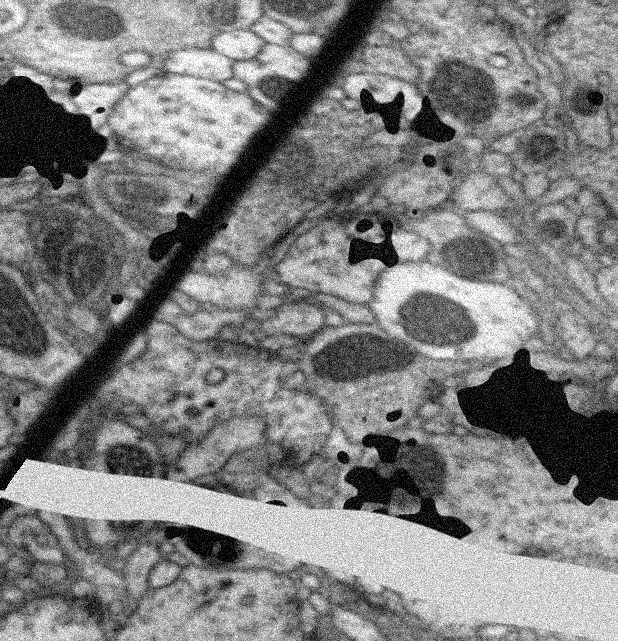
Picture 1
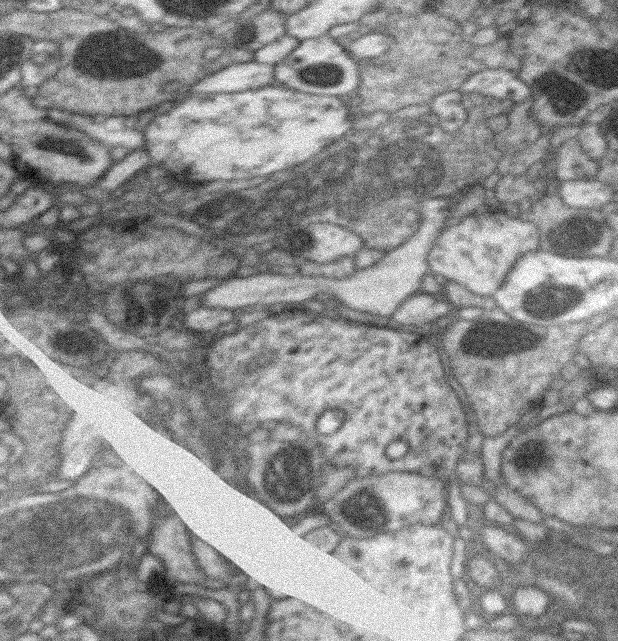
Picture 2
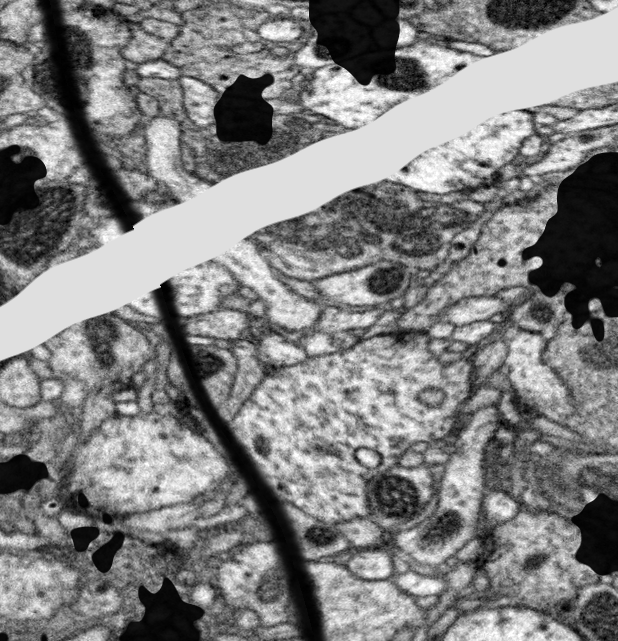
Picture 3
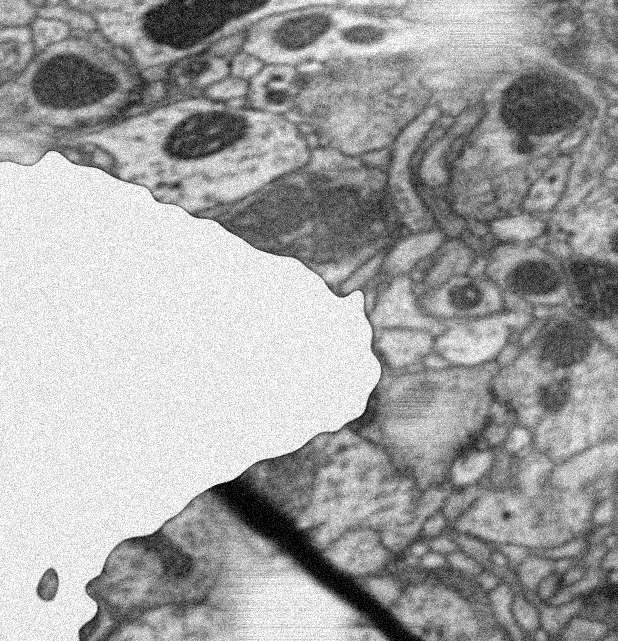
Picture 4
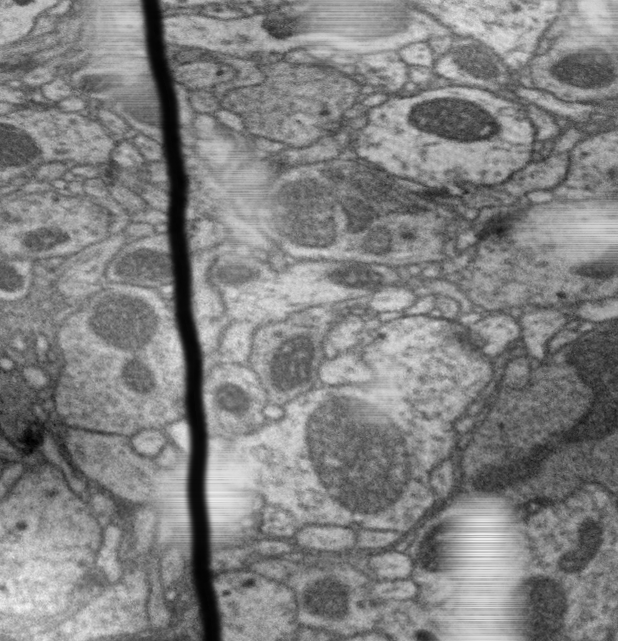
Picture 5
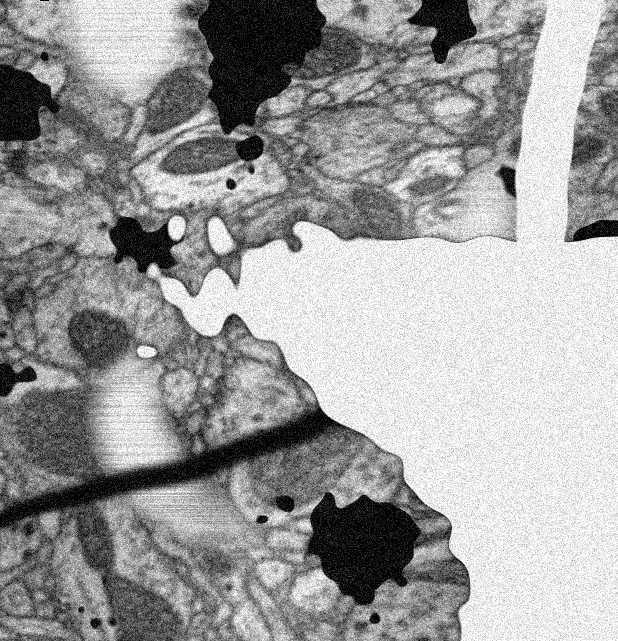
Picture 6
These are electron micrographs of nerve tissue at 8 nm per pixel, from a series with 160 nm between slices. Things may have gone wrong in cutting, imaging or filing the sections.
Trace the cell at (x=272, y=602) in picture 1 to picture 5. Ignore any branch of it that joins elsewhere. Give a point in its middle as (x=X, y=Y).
(x=332, y=598)

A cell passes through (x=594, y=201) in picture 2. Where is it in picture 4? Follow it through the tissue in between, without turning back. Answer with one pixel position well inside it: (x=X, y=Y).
(x=525, y=228)

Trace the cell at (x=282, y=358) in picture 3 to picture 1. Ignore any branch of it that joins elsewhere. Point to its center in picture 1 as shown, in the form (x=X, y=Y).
(x=299, y=318)

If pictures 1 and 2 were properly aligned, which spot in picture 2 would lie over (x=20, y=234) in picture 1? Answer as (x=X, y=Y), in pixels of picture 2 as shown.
(x=86, y=287)

